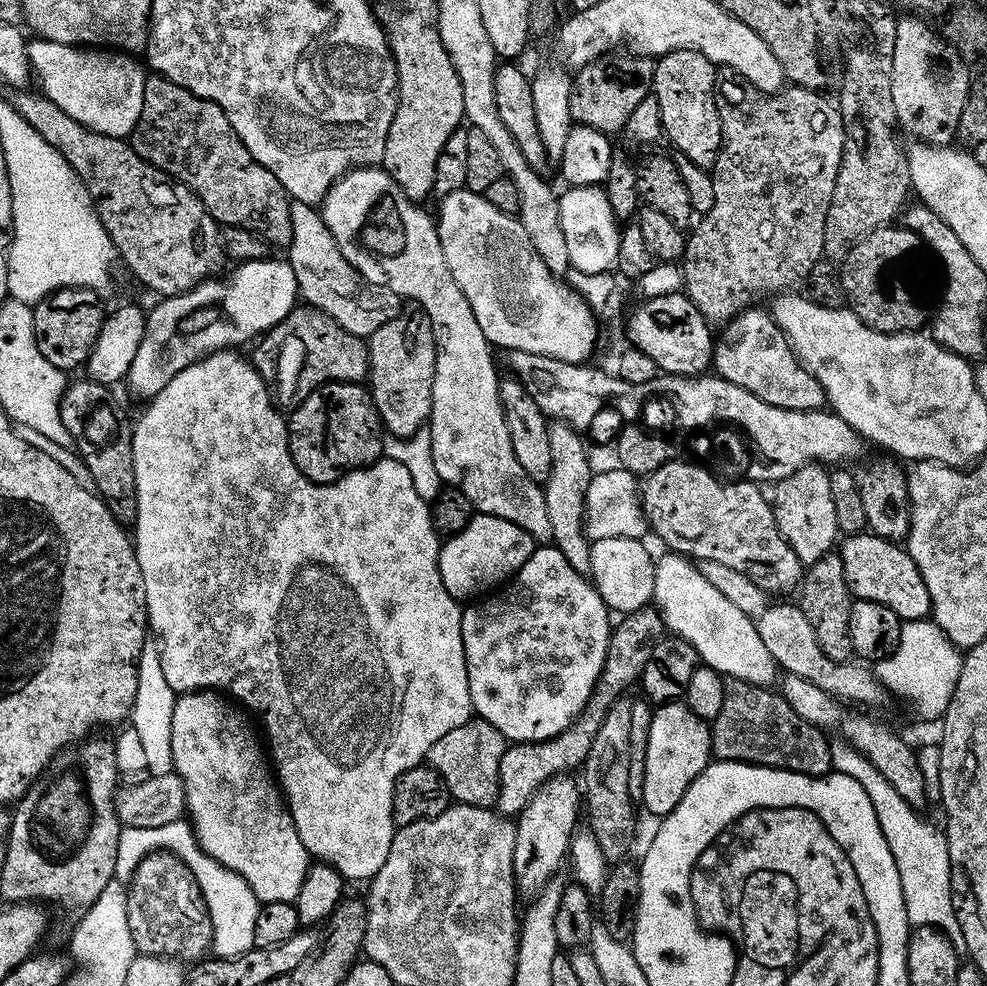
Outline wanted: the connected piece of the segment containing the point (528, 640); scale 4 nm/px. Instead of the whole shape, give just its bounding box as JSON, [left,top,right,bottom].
[460,546,610,744]

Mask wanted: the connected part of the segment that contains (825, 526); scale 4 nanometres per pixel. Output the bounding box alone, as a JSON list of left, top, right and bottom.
[774,471,838,566]

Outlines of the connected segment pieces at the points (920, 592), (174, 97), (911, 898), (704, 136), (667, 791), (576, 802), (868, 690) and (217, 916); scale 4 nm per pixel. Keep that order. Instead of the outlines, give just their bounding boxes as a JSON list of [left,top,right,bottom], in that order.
[[838,530,932,621],[130,75,294,246],[832,742,966,954],[652,48,721,169],[642,702,712,818],[514,774,582,898],[754,603,886,706],[150,822,261,958]]

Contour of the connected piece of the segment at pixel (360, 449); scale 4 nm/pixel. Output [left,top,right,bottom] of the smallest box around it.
[286,383,385,484]

